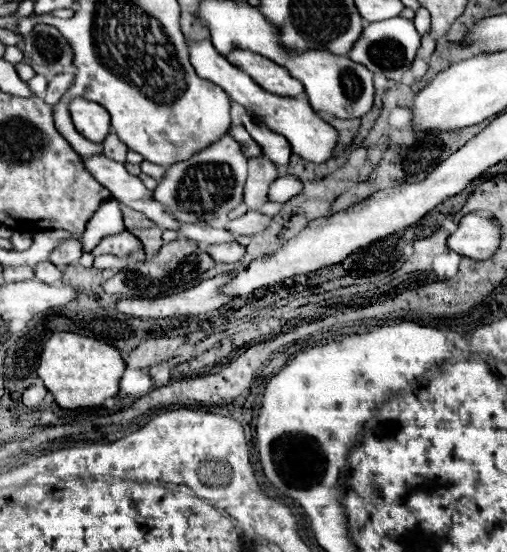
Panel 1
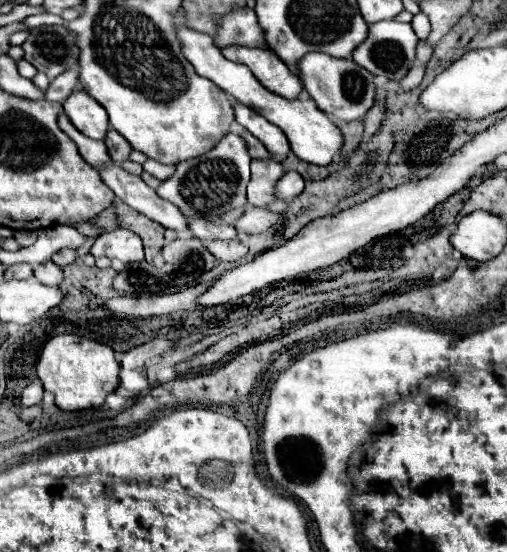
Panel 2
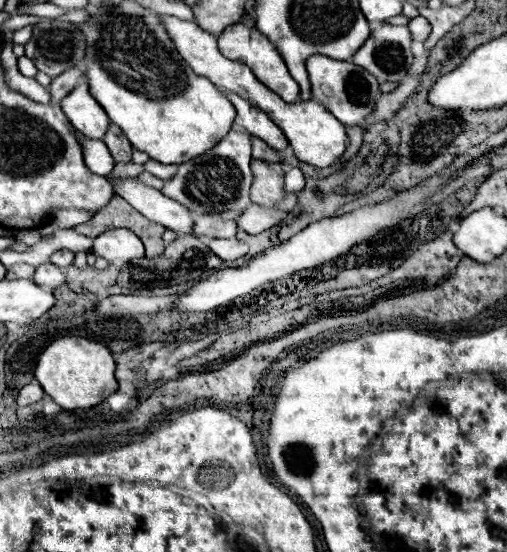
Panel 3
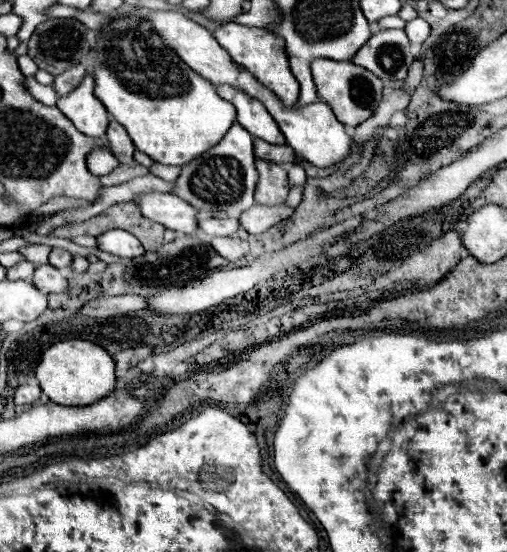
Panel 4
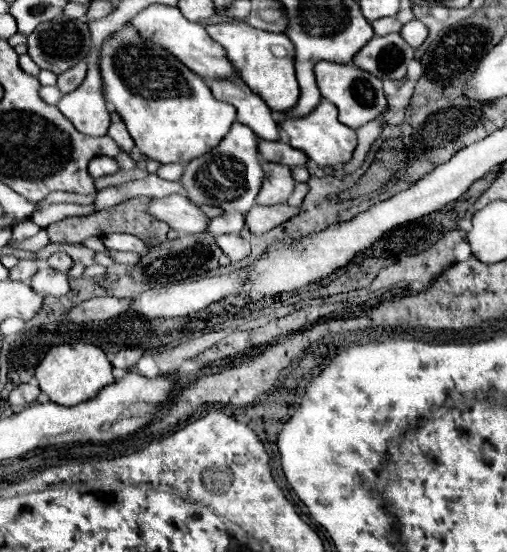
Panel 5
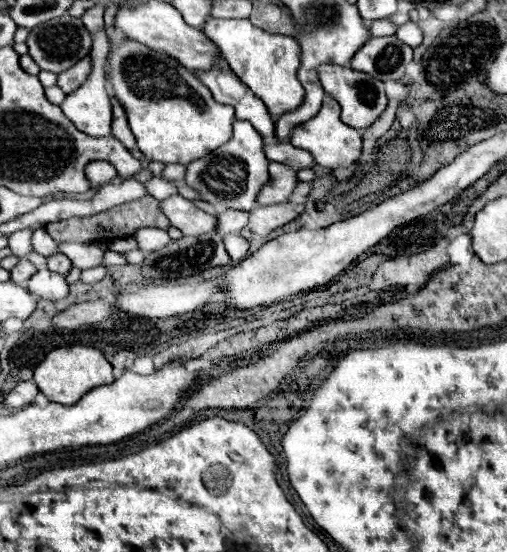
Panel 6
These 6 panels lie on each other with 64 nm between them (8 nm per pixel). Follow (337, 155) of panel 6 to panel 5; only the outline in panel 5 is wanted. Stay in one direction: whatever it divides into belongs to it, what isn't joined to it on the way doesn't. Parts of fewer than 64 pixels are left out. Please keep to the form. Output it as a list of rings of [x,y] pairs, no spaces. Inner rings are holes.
[[[322,100],[304,118],[286,118],[286,116],[280,116],[278,118],[278,124],[284,130],[284,134],[288,136],[290,146],[296,148],[296,150],[302,150],[318,166],[324,166],[326,168],[326,166],[346,164],[346,162],[350,162],[350,158],[354,154],[354,148],[356,148],[356,132],[352,128],[344,126],[342,122],[338,122],[338,110],[328,100]]]

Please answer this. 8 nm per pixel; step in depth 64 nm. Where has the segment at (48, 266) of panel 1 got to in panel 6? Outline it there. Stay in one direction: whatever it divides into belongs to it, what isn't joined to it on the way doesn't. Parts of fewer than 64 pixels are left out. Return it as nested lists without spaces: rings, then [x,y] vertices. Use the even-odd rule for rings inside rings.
[[[38,270],[30,280],[28,280],[28,290],[40,298],[46,300],[62,300],[68,296],[68,282],[64,276],[56,274],[56,272],[48,272]]]

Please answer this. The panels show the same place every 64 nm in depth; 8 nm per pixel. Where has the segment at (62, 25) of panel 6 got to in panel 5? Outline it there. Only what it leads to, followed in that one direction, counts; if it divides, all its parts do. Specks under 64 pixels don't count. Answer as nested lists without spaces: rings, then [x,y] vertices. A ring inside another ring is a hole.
[[[58,16],[56,20],[48,20],[48,24],[40,24],[30,36],[28,36],[28,54],[30,58],[42,68],[50,70],[54,74],[66,72],[68,68],[76,66],[80,60],[86,58],[90,50],[90,32],[88,24],[78,18]]]

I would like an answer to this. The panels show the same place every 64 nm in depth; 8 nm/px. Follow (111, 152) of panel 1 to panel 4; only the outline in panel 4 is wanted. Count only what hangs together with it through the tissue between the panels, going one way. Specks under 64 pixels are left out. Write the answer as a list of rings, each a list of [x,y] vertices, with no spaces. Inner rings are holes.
[[[110,122],[108,126],[108,144],[110,144],[110,152],[116,156],[116,160],[120,164],[132,164],[132,154],[134,154],[134,144],[130,140],[130,136],[126,134],[126,130],[118,124],[118,122]]]

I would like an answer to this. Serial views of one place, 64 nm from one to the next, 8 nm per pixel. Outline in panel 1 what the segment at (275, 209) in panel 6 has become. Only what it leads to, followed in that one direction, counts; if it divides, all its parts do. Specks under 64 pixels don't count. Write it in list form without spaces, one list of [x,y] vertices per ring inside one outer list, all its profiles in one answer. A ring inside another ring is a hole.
[[[248,210],[244,216],[228,220],[226,230],[232,232],[234,236],[236,234],[240,234],[240,236],[252,236],[252,234],[258,234],[264,228],[268,228],[268,224],[270,224],[270,216],[264,216],[264,214],[256,212],[256,210]]]

